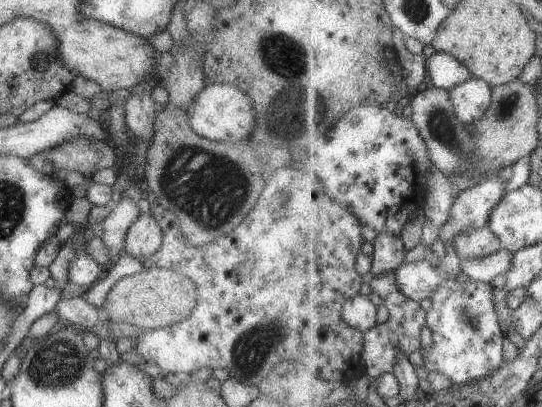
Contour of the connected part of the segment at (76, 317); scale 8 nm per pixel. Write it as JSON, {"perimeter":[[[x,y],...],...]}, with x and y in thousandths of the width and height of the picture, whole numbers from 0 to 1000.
{"perimeter":[[[151,727],[113,735],[103,744],[105,771],[116,791],[142,796],[146,803],[172,808],[188,789],[188,767]]]}

